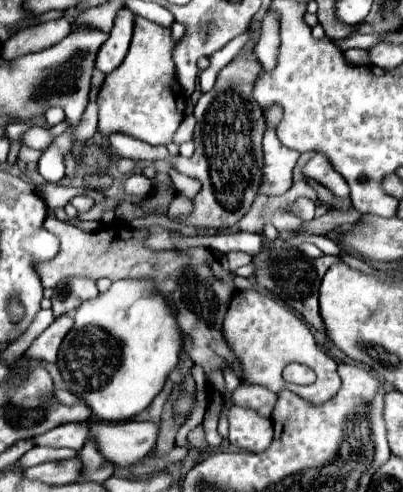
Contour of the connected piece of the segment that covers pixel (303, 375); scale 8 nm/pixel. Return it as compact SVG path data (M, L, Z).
M291 363L283 370L283 378L289 383L308 385L316 380L316 374L303 364Z

